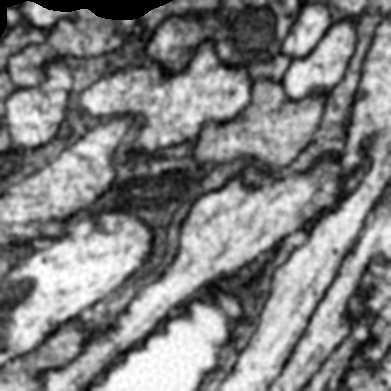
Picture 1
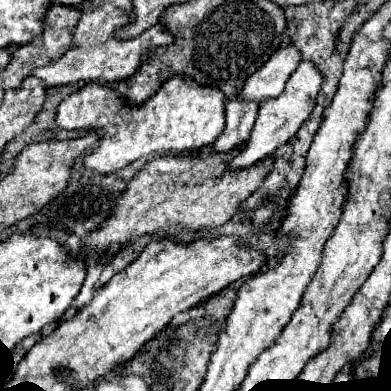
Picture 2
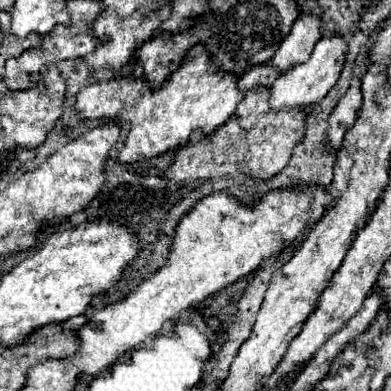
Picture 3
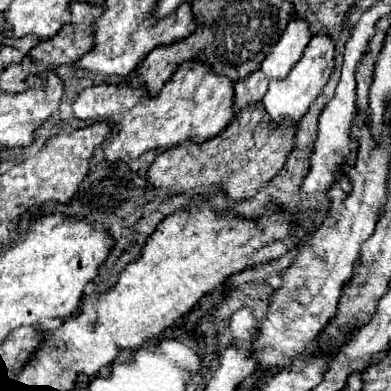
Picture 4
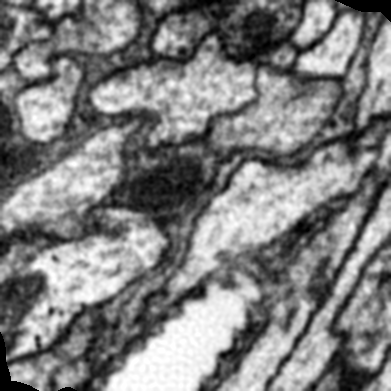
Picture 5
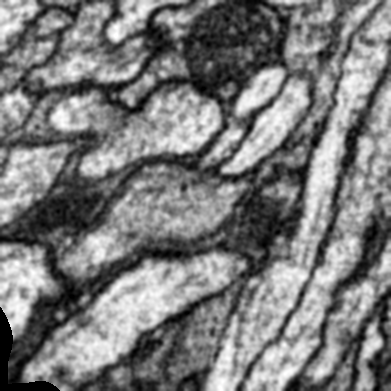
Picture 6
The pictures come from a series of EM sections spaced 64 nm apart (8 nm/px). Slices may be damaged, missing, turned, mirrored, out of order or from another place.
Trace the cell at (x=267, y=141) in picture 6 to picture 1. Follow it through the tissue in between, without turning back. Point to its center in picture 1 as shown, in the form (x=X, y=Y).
(x=324, y=69)

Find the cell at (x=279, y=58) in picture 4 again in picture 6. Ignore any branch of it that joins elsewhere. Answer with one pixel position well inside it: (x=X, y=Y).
(x=257, y=93)

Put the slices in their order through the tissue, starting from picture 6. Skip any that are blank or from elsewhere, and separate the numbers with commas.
6, 2, 4, 3, 1, 5

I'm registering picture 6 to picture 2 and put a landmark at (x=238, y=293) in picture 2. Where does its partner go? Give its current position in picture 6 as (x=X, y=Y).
(x=238, y=293)

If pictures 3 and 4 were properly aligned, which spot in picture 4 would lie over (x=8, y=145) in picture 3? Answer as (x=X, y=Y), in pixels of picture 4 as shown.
(x=8, y=139)

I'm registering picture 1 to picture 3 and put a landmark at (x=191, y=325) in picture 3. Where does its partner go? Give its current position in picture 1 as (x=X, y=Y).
(x=188, y=326)

